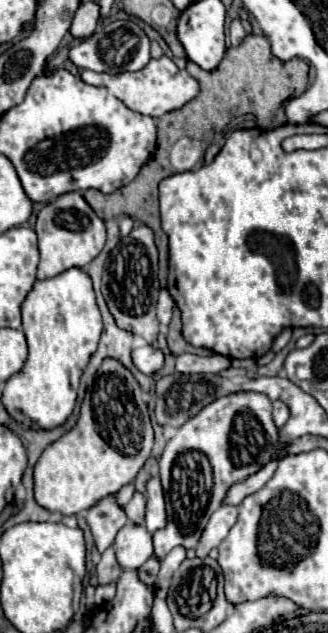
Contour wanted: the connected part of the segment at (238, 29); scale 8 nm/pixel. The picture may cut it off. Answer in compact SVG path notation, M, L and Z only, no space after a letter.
M232 20L230 22L230 42L232 42L232 46L238 46L244 40L244 36L246 36L246 32L244 32L240 20Z

